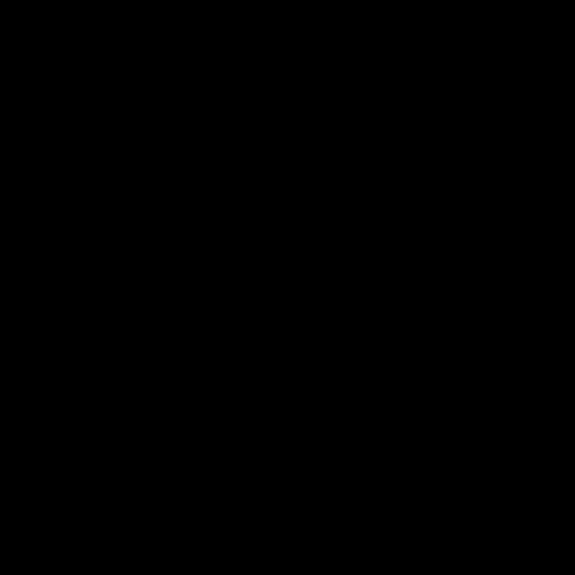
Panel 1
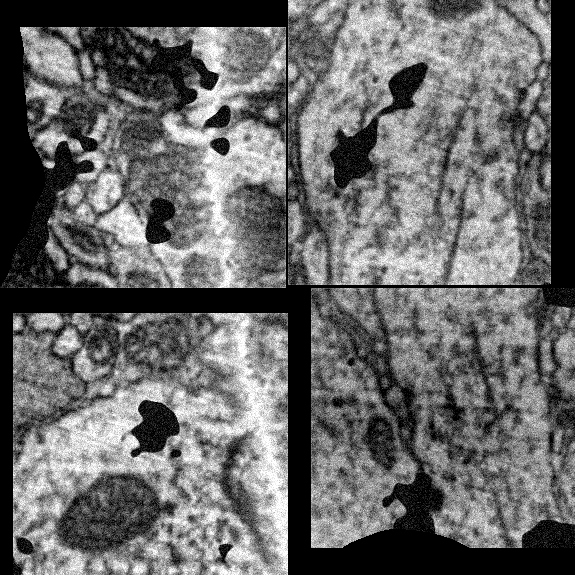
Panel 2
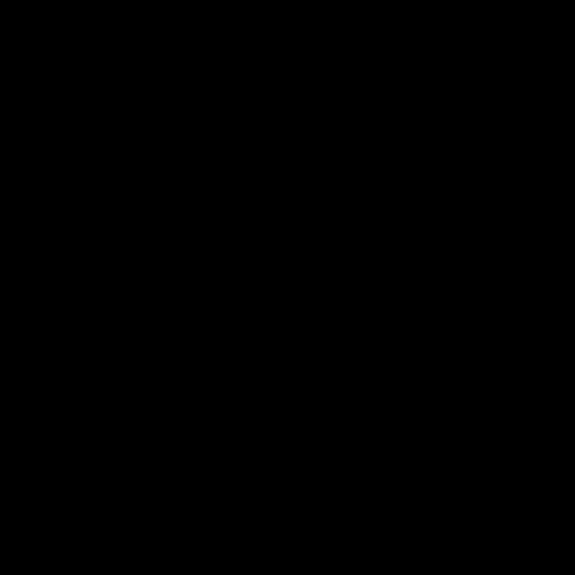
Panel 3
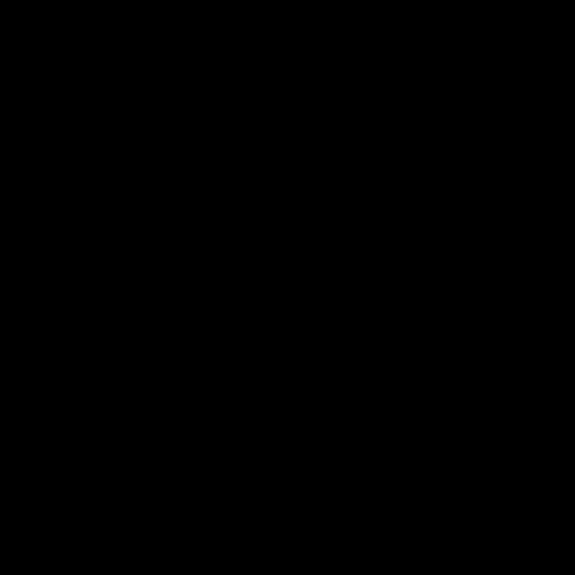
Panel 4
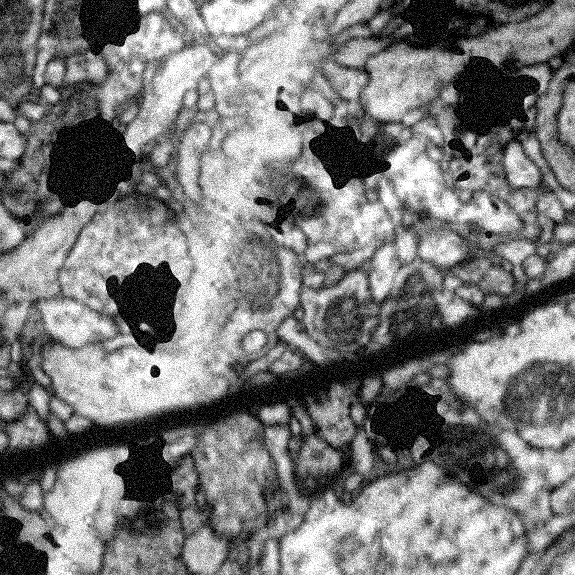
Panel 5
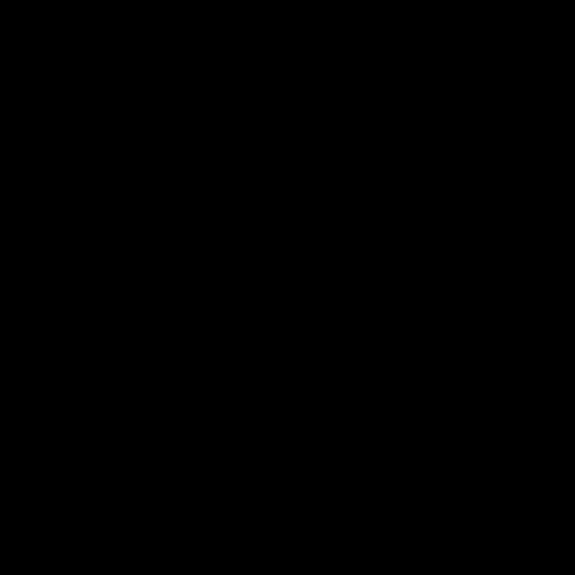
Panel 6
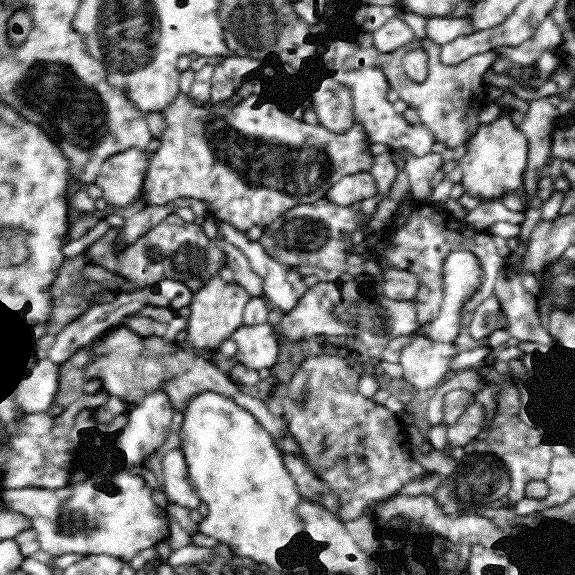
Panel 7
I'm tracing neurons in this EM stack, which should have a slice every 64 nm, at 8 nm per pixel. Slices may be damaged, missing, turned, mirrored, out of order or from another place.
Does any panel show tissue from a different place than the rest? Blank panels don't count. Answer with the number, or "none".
2

